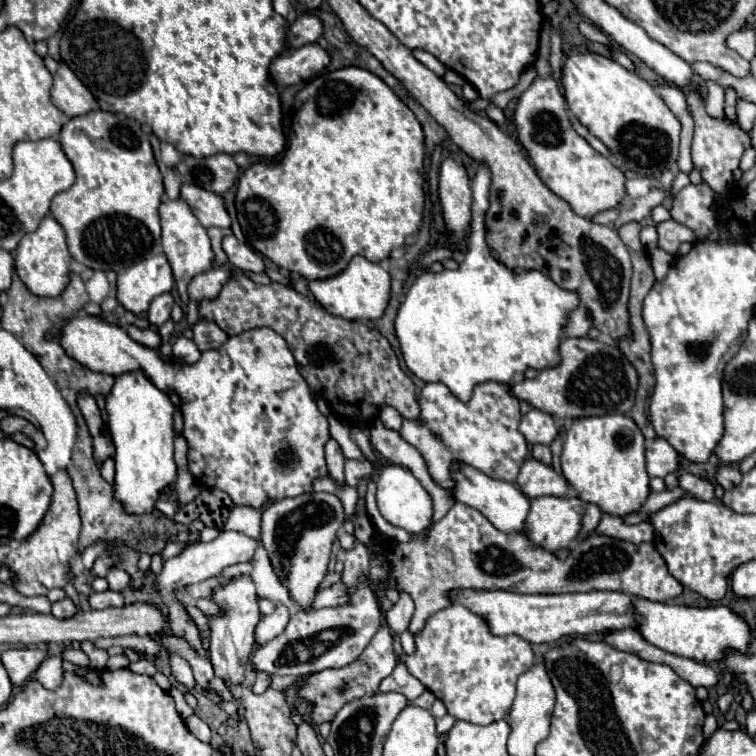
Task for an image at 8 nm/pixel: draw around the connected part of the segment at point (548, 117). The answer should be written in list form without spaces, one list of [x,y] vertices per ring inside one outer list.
[[[542,29],[540,35],[540,53],[534,67],[538,71],[538,77],[520,95],[514,111],[514,123],[518,127],[520,143],[526,147],[538,177],[548,185],[548,189],[552,189],[552,193],[562,197],[580,217],[590,219],[600,211],[616,209],[626,195],[626,177],[608,157],[594,151],[590,143],[574,131],[570,117],[566,115],[568,109],[564,97],[558,91],[558,83],[552,79],[552,69],[548,63],[546,29]]]

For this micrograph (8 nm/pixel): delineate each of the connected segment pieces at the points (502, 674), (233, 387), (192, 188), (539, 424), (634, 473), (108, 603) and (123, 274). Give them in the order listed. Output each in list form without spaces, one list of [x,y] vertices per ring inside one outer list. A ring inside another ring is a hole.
[[[456,603],[434,613],[426,621],[424,631],[416,635],[416,653],[404,657],[408,671],[414,677],[418,677],[422,685],[436,695],[436,699],[442,699],[442,703],[446,705],[452,717],[476,725],[488,725],[508,715],[516,693],[516,679],[532,667],[532,661],[534,661],[534,653],[528,641],[524,641],[518,635],[508,635],[508,637],[490,635],[490,631],[486,629],[486,621],[482,617],[474,615],[472,611]]]
[[[74,317],[62,329],[62,347],[70,357],[74,357],[84,367],[108,373],[122,375],[132,371],[142,371],[160,391],[174,391],[182,403],[184,431],[182,435],[188,441],[188,469],[194,479],[206,487],[216,487],[230,495],[238,507],[254,507],[258,511],[266,509],[268,501],[278,501],[284,497],[298,497],[302,493],[312,493],[316,479],[328,477],[324,461],[324,441],[328,441],[328,421],[318,411],[312,393],[296,369],[296,361],[284,341],[276,331],[268,327],[258,327],[244,331],[240,335],[228,337],[220,349],[204,351],[200,361],[186,365],[178,361],[166,361],[160,351],[148,349],[128,337],[128,333],[118,327],[100,321],[98,317]],[[220,355],[230,355],[232,369],[222,371],[218,365]]]
[[[182,185],[180,197],[190,205],[198,221],[208,227],[230,227],[230,215],[224,207],[224,199],[216,193],[208,193],[196,185]]]
[[[530,409],[522,421],[520,421],[520,433],[526,437],[530,445],[552,445],[552,441],[558,437],[558,429],[554,419],[548,413],[542,413],[538,409]]]
[[[626,415],[574,419],[562,447],[562,473],[578,499],[594,503],[602,513],[624,517],[638,511],[648,493],[650,477],[644,461],[644,435]]]
[[[112,589],[102,591],[102,593],[96,593],[96,591],[94,591],[88,601],[90,601],[90,607],[92,607],[92,609],[106,609],[106,607],[122,607],[122,605],[124,605],[122,593],[112,591]]]
[[[164,255],[148,257],[124,267],[117,274],[116,299],[126,311],[144,313],[156,295],[170,291],[174,285],[172,269]]]

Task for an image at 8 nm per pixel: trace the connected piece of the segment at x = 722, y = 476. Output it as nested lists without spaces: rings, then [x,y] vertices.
[[[720,465],[718,471],[716,471],[716,481],[722,485],[724,491],[730,491],[734,487],[740,485],[742,481],[742,473],[734,467],[728,467],[728,465]]]

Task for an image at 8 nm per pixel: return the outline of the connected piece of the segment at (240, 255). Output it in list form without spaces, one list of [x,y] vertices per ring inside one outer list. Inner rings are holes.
[[[228,235],[222,239],[222,247],[230,259],[230,265],[248,273],[262,273],[266,269],[262,257],[252,249],[248,243],[240,243],[234,235]]]

